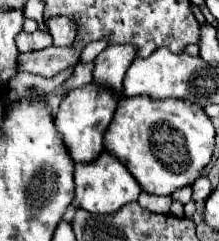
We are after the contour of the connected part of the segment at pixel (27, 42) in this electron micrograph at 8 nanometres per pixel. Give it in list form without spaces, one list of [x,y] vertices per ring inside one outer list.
[[[34,31],[34,33],[20,33],[16,47],[20,53],[28,53],[28,51],[38,51],[38,49],[46,49],[52,45],[52,37],[48,33],[42,31]]]

